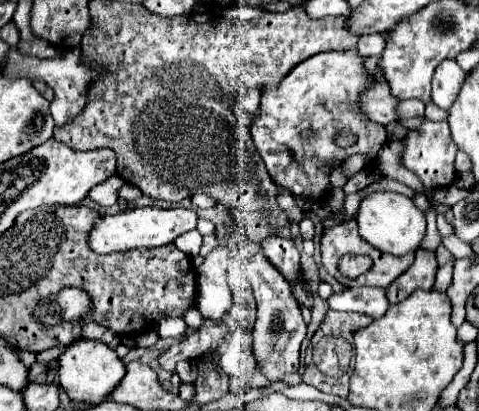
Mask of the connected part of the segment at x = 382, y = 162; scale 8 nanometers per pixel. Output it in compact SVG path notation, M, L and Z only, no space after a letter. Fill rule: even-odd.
M388 141L388 143L380 149L380 153L378 153L378 157L376 157L378 169L380 169L386 177L396 179L396 181L402 181L402 183L406 183L408 187L412 187L414 191L420 191L420 193L424 193L426 197L430 197L432 191L426 189L426 187L422 185L422 181L420 181L412 171L408 171L408 169L402 165L402 151L404 151L402 141Z

